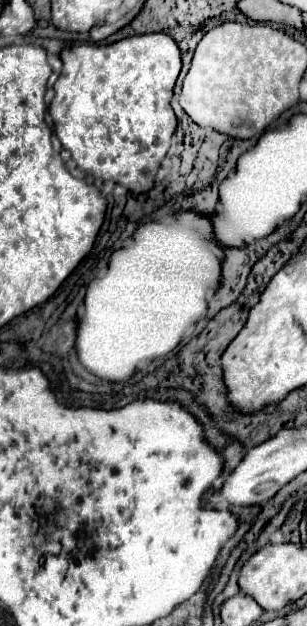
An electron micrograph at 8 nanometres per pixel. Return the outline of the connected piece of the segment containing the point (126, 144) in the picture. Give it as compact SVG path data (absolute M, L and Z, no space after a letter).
M143 34L119 40L109 46L71 46L61 54L63 70L55 82L55 98L49 104L49 114L55 122L55 132L65 150L71 152L77 168L93 178L113 180L129 192L143 194L153 188L155 174L165 158L177 120L171 108L173 86L181 70L179 46L167 34Z

